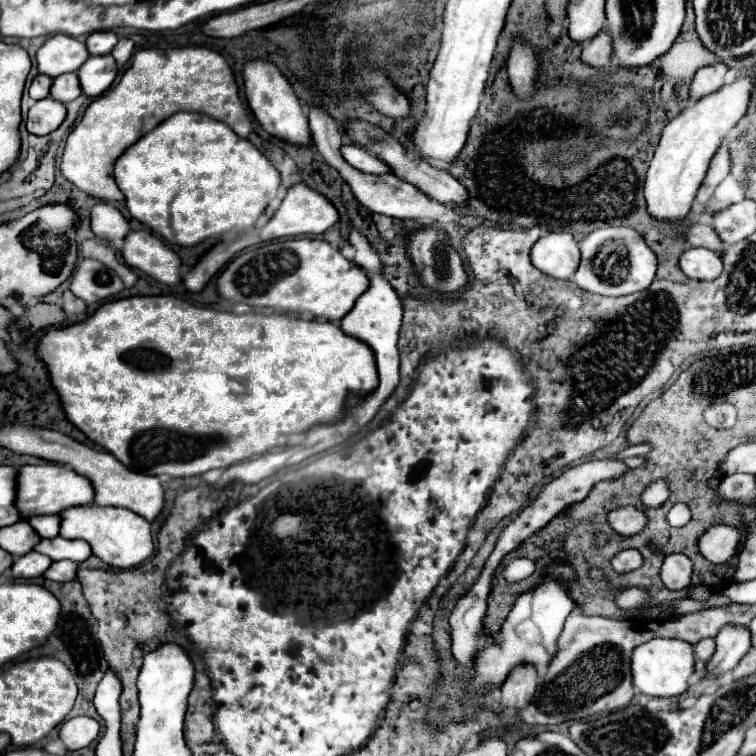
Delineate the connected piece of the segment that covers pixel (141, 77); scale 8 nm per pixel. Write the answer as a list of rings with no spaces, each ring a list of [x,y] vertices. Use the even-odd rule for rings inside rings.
[[[204,46],[138,50],[120,82],[98,96],[86,108],[82,122],[78,122],[68,134],[60,164],[64,178],[90,196],[102,200],[124,200],[124,194],[112,176],[114,162],[146,132],[182,110],[208,114],[228,124],[242,138],[250,134],[250,120],[238,98],[232,70],[218,52]]]

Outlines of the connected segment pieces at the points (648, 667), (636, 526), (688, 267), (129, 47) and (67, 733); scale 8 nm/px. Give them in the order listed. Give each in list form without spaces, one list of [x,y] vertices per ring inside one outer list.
[[[654,638],[646,644],[640,644],[632,654],[632,680],[638,692],[646,696],[680,696],[688,690],[688,678],[694,672],[694,646],[684,640]]]
[[[616,508],[608,514],[608,524],[624,536],[632,536],[639,533],[644,524],[648,524],[648,516],[642,508]]]
[[[690,248],[680,256],[680,268],[688,278],[714,280],[722,272],[722,258],[706,248]]]
[[[122,38],[122,40],[118,40],[118,44],[114,46],[112,56],[116,58],[118,66],[124,66],[124,64],[130,60],[132,52],[134,52],[134,42],[132,42],[130,38]]]
[[[78,716],[72,720],[66,720],[60,726],[60,740],[68,750],[80,750],[86,748],[90,742],[94,742],[100,734],[100,724],[94,718]]]

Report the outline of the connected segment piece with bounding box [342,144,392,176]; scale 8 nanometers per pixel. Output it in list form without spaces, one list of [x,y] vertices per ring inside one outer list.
[[[354,144],[342,146],[342,156],[344,156],[344,160],[346,160],[350,166],[358,168],[360,172],[376,174],[376,176],[380,176],[380,174],[392,174],[392,170],[388,168],[388,164],[384,164],[380,158],[376,158],[376,156],[370,154],[368,150],[358,148],[358,146],[354,146]]]

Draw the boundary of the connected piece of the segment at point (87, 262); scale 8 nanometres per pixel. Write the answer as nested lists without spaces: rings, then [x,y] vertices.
[[[84,258],[72,276],[70,290],[86,304],[96,304],[118,296],[124,290],[124,284],[114,270],[106,268],[98,260]]]

